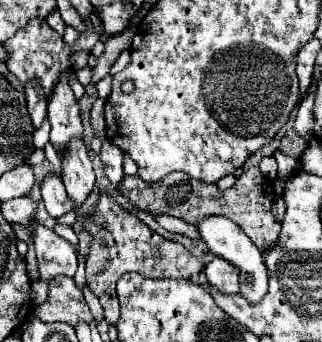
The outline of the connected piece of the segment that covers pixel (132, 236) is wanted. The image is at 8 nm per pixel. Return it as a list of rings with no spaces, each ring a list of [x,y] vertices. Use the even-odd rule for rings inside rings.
[[[100,195],[98,205],[88,217],[94,223],[104,223],[104,229],[100,233],[100,241],[96,237],[90,241],[88,247],[88,257],[86,257],[86,281],[90,291],[98,297],[100,305],[104,307],[104,315],[108,323],[118,321],[118,297],[116,297],[116,281],[130,271],[136,271],[148,279],[190,279],[198,275],[204,265],[200,259],[196,259],[184,245],[168,241],[154,233],[146,223],[142,223],[136,215],[124,211],[112,197]]]

